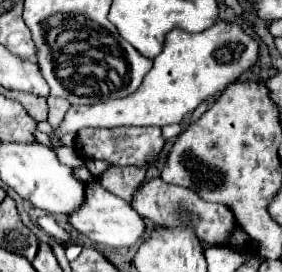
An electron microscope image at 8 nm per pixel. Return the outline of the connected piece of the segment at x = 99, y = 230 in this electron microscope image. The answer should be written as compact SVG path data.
M97 181L87 185L87 203L85 207L81 207L81 211L69 215L69 223L77 231L87 235L93 243L105 247L139 247L145 241L147 233L143 217L139 217L139 213L125 199L119 199L117 195L109 193Z

